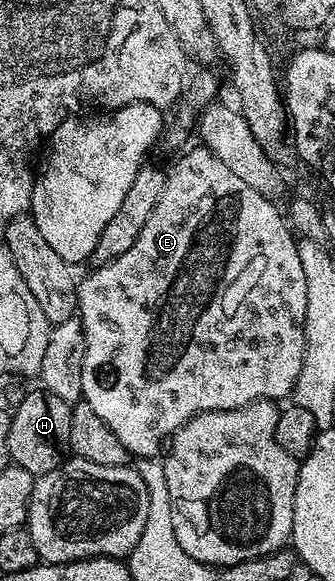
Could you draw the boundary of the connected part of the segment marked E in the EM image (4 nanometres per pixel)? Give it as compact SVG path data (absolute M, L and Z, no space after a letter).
M195 146L191 152L184 153L175 162L174 169L169 169L164 190L160 194L152 214L148 214L148 222L144 222L144 230L140 230L140 238L136 238L136 242L132 242L130 249L124 250L124 254L120 254L120 258L116 258L110 264L95 267L93 269L95 272L91 276L84 277L83 280L81 277L80 283L77 285L78 306L76 316L77 319L82 321L82 333L84 334L84 362L80 370L82 400L92 408L92 414L96 414L96 418L100 418L100 422L104 422L104 426L108 426L108 430L112 430L112 434L116 434L116 438L120 438L120 442L124 442L124 446L130 451L131 457L154 456L158 451L161 453L167 441L175 433L181 431L188 421L194 419L195 416L199 416L201 412L227 412L228 410L236 410L249 404L255 404L257 400L282 402L285 396L287 399L293 393L296 382L300 378L300 366L304 362L304 350L306 349L304 322L306 321L306 311L308 310L308 288L304 286L304 269L300 266L298 240L285 215L280 211L280 208L273 204L274 202L271 197L261 196L256 190L252 190L252 186L248 186L248 182L236 178L236 174L232 174L232 170L228 170L228 166L224 166L224 162L220 162L220 158L216 158L216 154L212 154L207 148Z

